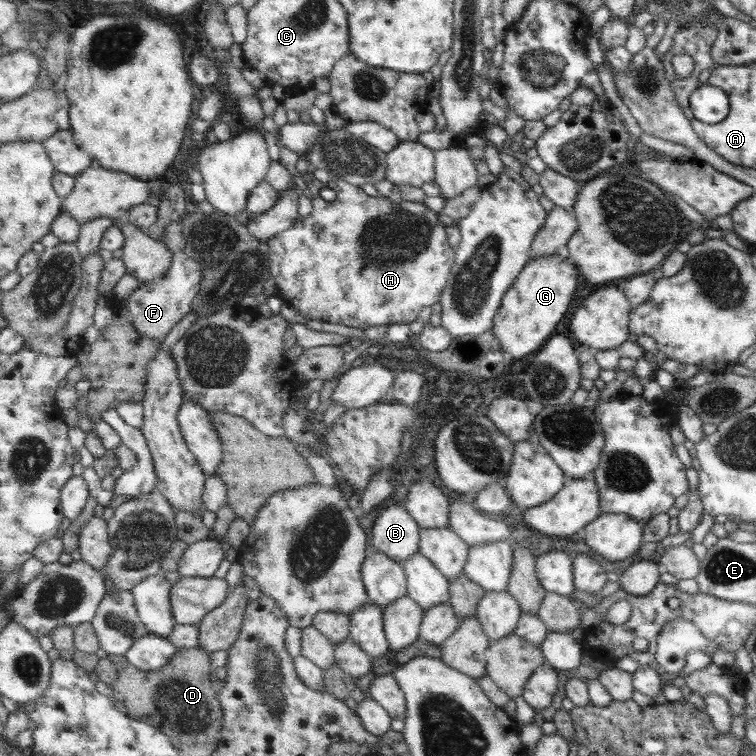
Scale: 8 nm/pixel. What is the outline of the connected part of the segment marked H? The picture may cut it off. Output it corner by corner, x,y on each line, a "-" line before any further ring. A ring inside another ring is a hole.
330,177
326,183
313,178
307,186
313,194
312,213
300,217
293,229
266,243
271,250
268,258
270,272
276,282
276,296
283,303
308,319
361,329
381,324
386,327
402,322
411,324
419,320
419,312
423,308
440,303
452,276
455,255
446,241
437,211
423,202
394,202
385,196
369,196
360,186
341,178
-
325,187
336,191
334,201
321,198
321,190
-
315,224
320,226
321,232
315,232

